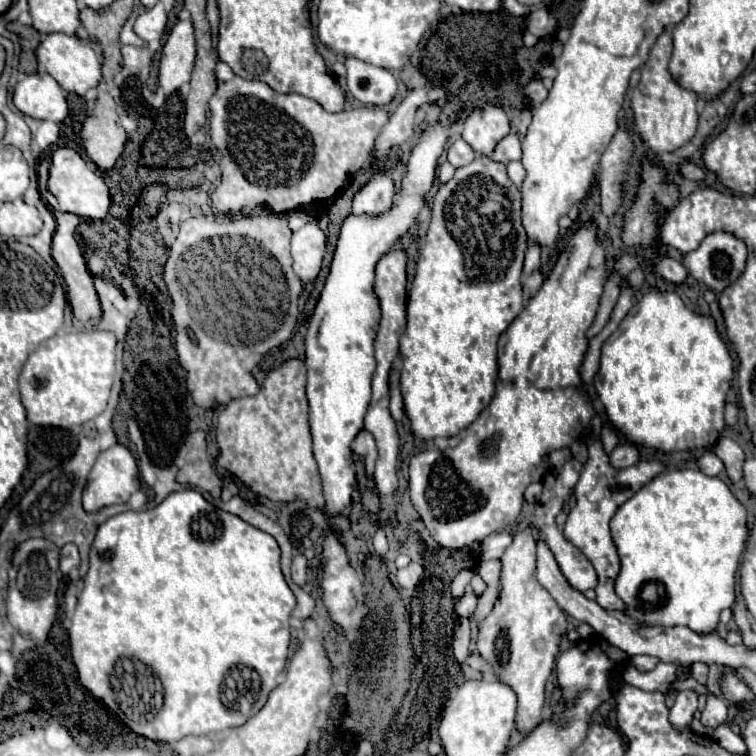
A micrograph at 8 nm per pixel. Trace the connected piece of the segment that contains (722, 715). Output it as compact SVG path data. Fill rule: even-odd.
M708 694L706 708L702 710L700 722L710 726L710 728L716 728L718 724L728 722L728 706L726 706L726 702L722 698L714 696L714 694Z

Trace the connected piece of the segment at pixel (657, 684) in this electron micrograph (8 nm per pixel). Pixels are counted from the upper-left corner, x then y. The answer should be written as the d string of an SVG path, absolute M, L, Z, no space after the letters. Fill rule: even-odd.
M660 662L650 672L638 672L634 666L626 666L626 670L622 674L622 680L626 684L632 684L632 686L640 688L640 690L666 692L668 686L676 680L676 670L678 670L678 666L672 664L672 662Z

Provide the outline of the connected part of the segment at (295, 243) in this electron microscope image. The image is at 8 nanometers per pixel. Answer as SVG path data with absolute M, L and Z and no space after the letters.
M316 220L308 222L306 226L302 226L292 234L292 258L294 258L292 268L302 282L316 280L324 252L326 252L326 236Z

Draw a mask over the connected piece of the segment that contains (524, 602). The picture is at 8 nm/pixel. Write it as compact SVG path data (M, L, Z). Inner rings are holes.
M530 528L520 530L514 534L512 544L500 558L502 572L500 572L500 596L494 604L494 610L478 624L478 652L496 668L496 680L512 686L518 696L518 714L516 724L522 734L528 734L542 722L542 706L544 706L544 684L554 670L556 656L560 654L560 640L566 632L566 614L560 610L556 600L540 586L536 580L536 538Z

